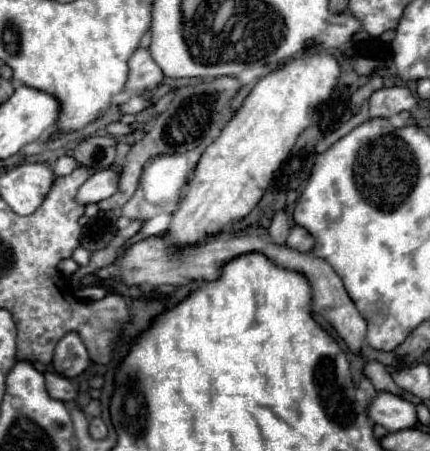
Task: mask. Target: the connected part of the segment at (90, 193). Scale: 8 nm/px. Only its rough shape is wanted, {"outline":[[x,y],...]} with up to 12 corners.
{"outline":[[113,168],[85,180],[75,200],[81,206],[113,196],[119,176]]}

